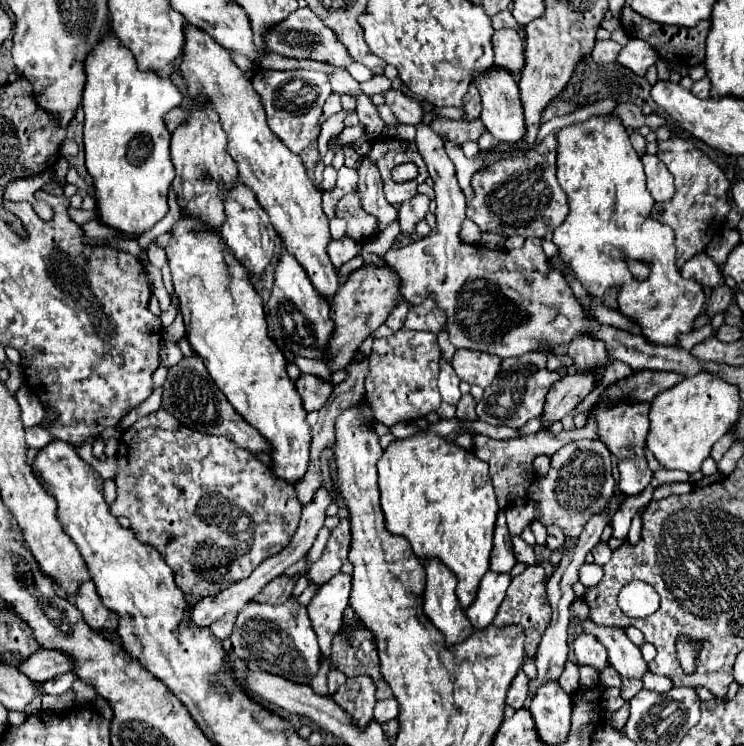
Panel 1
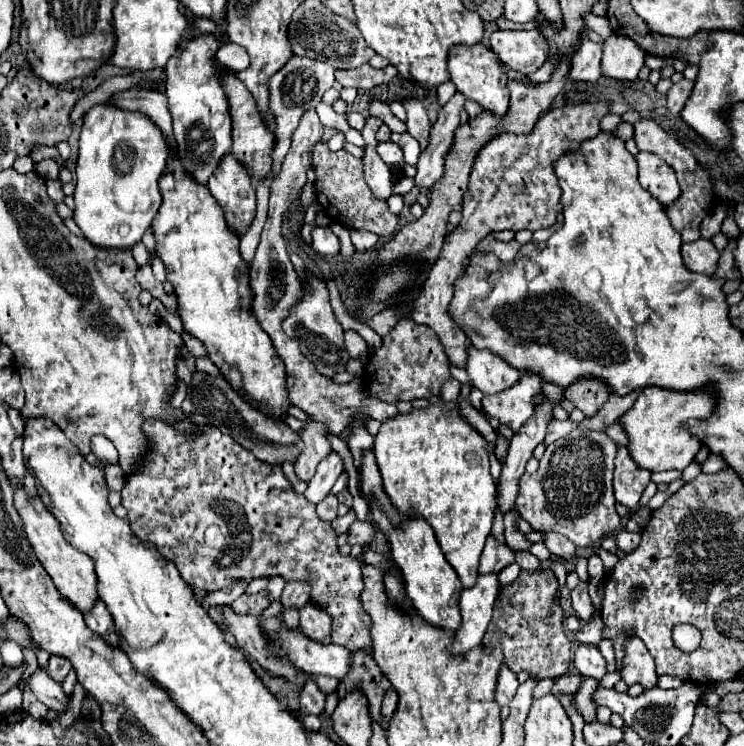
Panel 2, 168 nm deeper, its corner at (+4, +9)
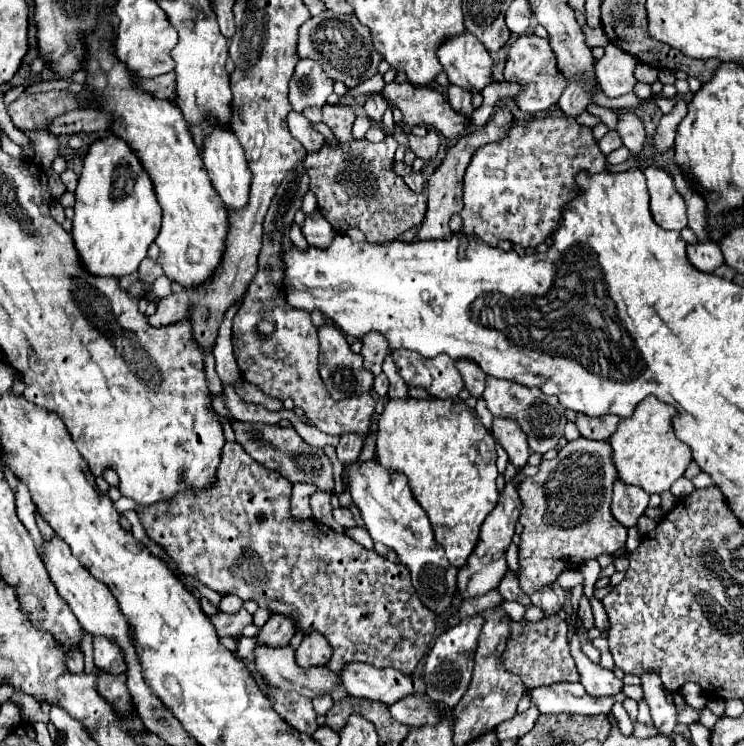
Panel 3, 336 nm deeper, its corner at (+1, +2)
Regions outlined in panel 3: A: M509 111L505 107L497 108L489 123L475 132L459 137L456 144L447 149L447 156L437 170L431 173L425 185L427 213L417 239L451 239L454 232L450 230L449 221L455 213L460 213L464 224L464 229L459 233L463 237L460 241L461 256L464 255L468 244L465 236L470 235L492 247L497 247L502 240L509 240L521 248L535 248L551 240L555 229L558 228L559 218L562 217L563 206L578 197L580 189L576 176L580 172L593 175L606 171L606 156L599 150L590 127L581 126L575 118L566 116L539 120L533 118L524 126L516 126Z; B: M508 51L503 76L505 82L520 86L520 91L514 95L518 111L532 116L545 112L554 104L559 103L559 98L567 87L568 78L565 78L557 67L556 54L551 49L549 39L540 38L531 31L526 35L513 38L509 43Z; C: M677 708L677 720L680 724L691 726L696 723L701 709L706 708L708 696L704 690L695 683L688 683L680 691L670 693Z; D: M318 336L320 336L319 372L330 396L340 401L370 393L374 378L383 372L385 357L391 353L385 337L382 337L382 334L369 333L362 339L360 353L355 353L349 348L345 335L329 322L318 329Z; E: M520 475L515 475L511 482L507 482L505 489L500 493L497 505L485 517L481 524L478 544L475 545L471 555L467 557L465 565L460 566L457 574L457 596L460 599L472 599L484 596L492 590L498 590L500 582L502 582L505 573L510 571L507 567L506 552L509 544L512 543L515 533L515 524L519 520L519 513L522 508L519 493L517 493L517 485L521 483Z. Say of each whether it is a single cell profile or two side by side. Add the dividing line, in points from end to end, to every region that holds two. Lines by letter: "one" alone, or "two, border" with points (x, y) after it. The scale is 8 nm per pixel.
A: two, border (514, 125), (498, 139), (482, 145), (470, 157), (462, 178), (463, 207), (460, 212)
B: one
C: two, border (680, 691), (683, 699), (689, 705), (700, 710)
D: two, border (360, 353), (362, 365), (375, 376)
E: one

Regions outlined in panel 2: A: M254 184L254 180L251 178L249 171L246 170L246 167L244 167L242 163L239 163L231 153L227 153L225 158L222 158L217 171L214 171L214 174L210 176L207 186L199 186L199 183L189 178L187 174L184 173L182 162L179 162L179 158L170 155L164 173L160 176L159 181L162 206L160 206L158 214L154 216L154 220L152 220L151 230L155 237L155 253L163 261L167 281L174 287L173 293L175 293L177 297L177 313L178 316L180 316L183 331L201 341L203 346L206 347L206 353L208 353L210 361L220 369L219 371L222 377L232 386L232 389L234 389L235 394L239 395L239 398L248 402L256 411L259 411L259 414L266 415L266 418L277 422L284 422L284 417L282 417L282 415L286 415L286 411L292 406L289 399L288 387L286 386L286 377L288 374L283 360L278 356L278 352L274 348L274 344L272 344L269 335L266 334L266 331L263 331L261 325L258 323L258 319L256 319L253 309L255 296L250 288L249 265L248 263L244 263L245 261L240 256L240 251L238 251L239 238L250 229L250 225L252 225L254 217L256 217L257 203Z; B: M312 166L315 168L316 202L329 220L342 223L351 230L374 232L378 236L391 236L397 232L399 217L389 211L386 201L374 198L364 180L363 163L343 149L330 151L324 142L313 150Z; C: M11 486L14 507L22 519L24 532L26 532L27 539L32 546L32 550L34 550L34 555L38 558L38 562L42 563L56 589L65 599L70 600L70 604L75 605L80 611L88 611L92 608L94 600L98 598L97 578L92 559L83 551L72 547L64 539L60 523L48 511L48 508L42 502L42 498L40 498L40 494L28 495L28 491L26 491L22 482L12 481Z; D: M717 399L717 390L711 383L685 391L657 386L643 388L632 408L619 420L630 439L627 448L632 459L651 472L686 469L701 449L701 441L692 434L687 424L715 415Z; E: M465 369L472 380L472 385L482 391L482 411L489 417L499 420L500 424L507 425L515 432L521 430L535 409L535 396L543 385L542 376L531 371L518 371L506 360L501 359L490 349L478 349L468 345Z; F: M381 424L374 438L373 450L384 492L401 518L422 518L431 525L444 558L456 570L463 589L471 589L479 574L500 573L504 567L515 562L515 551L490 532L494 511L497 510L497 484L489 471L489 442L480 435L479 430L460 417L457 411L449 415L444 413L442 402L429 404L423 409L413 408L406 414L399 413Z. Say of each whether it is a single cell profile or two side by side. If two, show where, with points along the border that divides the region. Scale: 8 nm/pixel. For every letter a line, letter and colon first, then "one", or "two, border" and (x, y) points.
A: two, border (207, 185), (207, 189), (221, 208), (226, 225), (239, 237)
B: one
C: one
D: one
E: two, border (521, 372), (520, 376), (509, 386), (484, 396)
F: two, border (491, 534), (485, 540), (479, 557), (479, 573)

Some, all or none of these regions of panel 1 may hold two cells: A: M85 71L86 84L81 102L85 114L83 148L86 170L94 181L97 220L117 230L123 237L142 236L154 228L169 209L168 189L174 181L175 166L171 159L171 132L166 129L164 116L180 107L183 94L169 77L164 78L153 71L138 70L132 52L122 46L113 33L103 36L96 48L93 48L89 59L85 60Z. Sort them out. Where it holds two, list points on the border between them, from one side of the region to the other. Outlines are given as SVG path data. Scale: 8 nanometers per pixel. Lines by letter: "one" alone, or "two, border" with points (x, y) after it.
A: one

